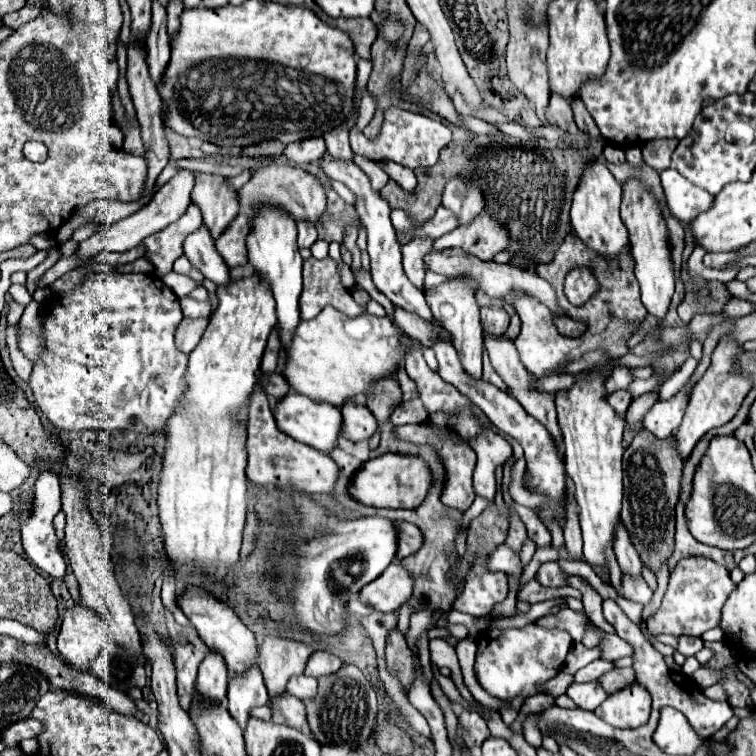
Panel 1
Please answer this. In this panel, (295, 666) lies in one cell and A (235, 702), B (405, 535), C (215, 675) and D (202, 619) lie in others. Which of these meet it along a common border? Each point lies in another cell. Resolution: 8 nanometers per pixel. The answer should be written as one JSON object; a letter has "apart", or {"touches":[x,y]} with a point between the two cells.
{"A":{"touches":[264,682]},"B":"apart","C":"apart","D":{"touches":[258,652]}}

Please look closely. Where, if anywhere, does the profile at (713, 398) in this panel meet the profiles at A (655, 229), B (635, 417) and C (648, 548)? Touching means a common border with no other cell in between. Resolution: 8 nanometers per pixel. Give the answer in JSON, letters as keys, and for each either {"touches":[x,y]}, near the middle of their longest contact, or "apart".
{"A":"apart","B":"apart","C":{"touches":[676,449]}}

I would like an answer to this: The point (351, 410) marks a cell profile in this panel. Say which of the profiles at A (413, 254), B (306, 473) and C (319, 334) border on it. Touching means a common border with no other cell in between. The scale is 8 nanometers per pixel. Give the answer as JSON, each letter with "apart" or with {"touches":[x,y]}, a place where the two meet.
{"A":"apart","B":"apart","C":{"touches":[353,399]}}

